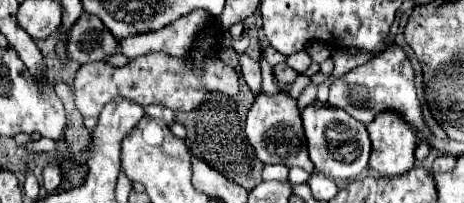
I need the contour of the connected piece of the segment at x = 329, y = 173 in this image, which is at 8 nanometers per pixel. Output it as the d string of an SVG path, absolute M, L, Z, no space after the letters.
M316 99L302 109L302 125L308 143L308 153L316 171L332 179L356 179L368 167L370 139L366 127L352 115L348 115L344 109L330 107L328 103Z

